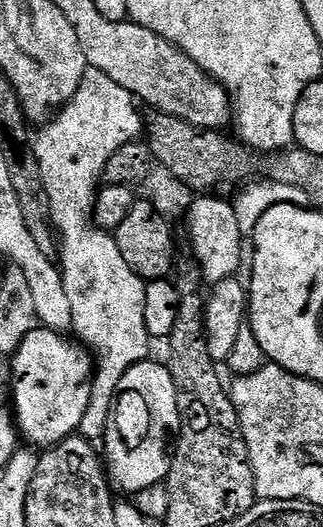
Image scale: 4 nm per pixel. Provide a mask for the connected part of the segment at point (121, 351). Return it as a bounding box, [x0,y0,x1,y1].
[36,67,153,442]

